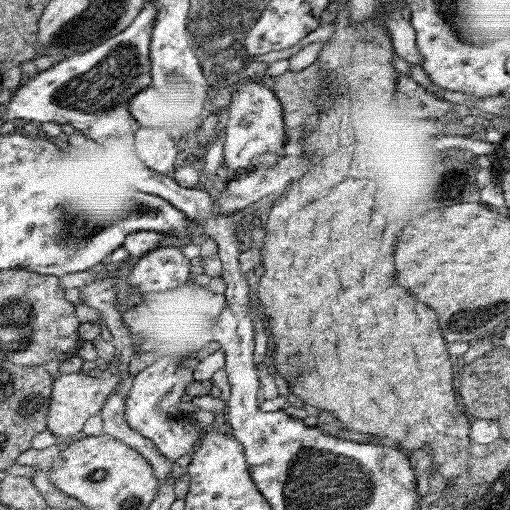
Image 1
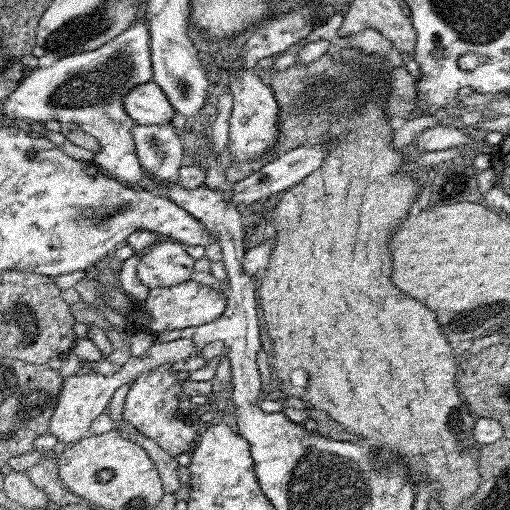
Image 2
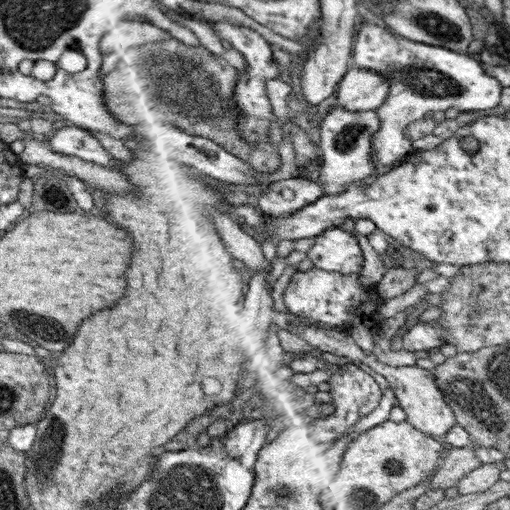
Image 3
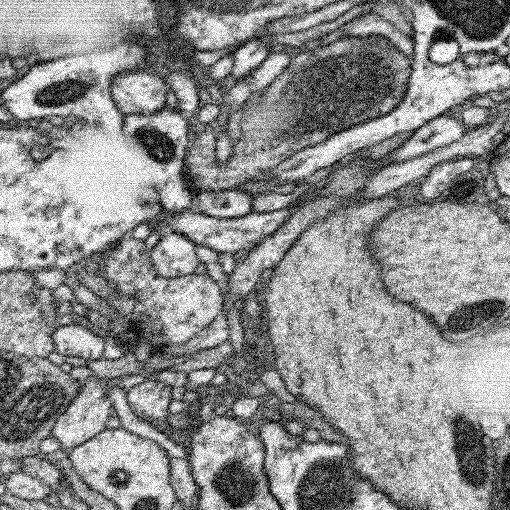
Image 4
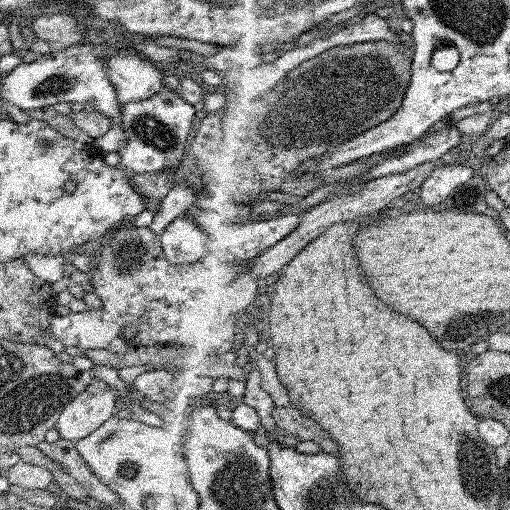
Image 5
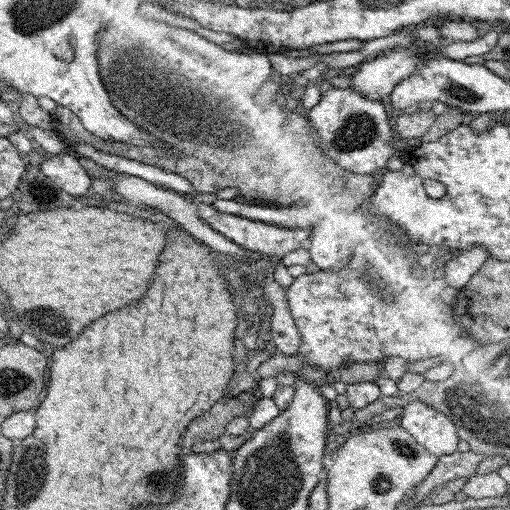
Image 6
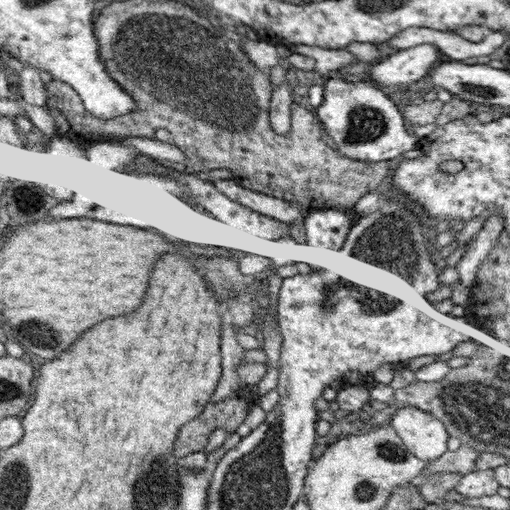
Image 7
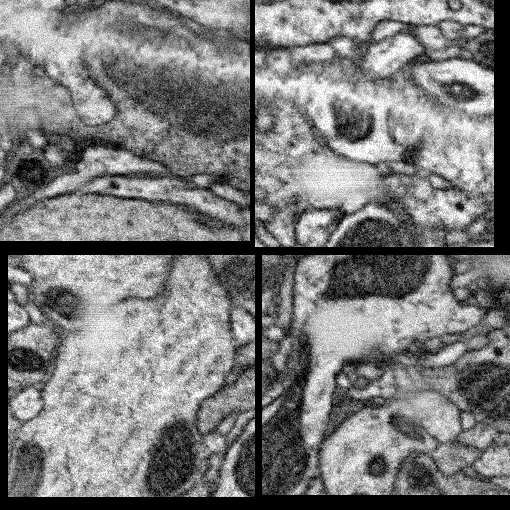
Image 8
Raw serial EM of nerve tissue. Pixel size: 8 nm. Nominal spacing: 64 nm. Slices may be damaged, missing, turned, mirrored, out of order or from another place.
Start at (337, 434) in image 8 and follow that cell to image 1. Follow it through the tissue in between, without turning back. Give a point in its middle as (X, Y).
(111, 479)

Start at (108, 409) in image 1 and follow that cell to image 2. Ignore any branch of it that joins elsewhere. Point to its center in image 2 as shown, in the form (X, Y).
(168, 470)

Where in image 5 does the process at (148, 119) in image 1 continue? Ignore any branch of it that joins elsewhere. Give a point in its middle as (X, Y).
(134, 78)

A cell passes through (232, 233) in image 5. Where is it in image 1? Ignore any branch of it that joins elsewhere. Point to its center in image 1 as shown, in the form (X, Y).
(8, 202)

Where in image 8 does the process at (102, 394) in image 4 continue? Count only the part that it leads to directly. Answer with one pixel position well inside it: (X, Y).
(438, 415)

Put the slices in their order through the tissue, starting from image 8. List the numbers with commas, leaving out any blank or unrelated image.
8, 7, 6, 5, 4, 3, 2, 1

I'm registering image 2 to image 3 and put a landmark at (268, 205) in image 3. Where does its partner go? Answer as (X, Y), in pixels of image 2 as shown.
(237, 214)

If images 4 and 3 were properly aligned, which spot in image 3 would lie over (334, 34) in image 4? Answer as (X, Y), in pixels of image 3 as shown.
(171, 25)

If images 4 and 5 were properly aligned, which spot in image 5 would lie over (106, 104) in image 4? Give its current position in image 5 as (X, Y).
(108, 95)

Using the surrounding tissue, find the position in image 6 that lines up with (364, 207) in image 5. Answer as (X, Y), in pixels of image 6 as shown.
(148, 202)

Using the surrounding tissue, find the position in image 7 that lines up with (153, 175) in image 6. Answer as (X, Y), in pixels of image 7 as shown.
(158, 150)

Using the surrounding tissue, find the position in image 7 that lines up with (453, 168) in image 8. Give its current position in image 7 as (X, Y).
(473, 152)

